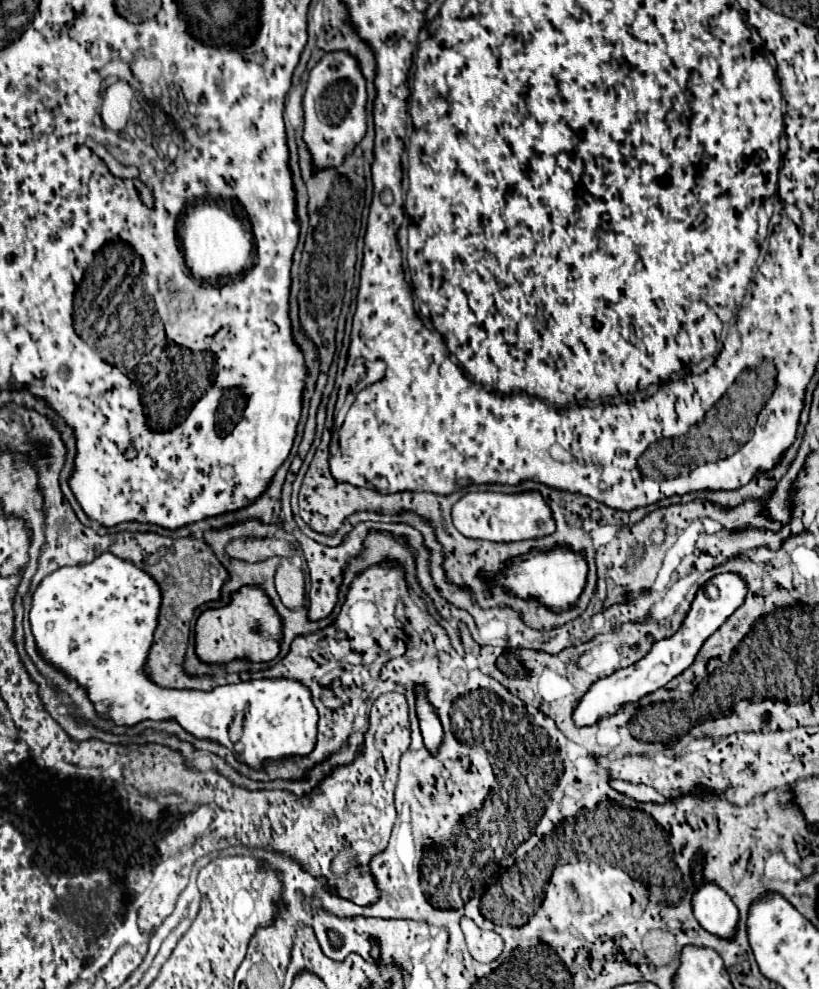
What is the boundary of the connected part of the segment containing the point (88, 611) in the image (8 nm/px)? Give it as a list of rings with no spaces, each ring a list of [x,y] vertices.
[[[101,553],[91,563],[61,567],[41,581],[33,595],[33,609],[29,613],[31,629],[37,649],[45,661],[63,669],[77,679],[95,703],[95,709],[119,725],[135,725],[143,719],[175,719],[195,737],[209,737],[231,747],[239,761],[261,767],[263,759],[281,759],[289,755],[307,755],[315,745],[317,735],[317,707],[311,691],[297,679],[249,679],[231,685],[219,685],[213,691],[199,689],[159,689],[147,677],[147,657],[151,637],[159,623],[161,605],[159,583],[133,561],[123,561],[113,553]]]

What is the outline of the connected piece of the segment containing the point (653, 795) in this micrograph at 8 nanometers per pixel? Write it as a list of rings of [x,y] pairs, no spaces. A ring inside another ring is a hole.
[[[611,781],[611,787],[625,793],[627,797],[635,799],[635,801],[657,801],[657,803],[665,803],[667,797],[657,793],[653,787],[647,787],[647,785],[633,785],[633,783],[627,783],[627,781]]]

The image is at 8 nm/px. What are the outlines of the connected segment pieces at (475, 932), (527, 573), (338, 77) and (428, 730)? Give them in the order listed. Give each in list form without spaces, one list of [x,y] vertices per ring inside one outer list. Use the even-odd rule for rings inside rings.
[[[463,917],[461,929],[465,933],[467,947],[471,949],[471,955],[477,961],[487,961],[489,963],[489,961],[497,959],[497,955],[503,951],[503,939],[493,931],[479,929],[471,919]]]
[[[555,549],[549,553],[531,551],[527,557],[513,559],[513,565],[509,569],[501,571],[499,583],[509,587],[511,593],[515,593],[519,597],[535,595],[543,605],[547,605],[555,611],[561,611],[561,609],[569,609],[573,605],[573,601],[581,595],[581,591],[585,587],[585,577],[587,577],[587,565],[585,565],[583,555],[569,553],[565,549]]]
[[[349,51],[325,53],[321,61],[311,69],[307,91],[303,97],[305,131],[303,139],[313,155],[317,169],[335,167],[343,163],[343,157],[365,137],[367,131],[367,89],[359,61]]]
[[[423,685],[415,687],[415,711],[425,749],[435,757],[443,743],[443,725],[439,721],[439,713],[435,713],[435,705],[431,705],[431,701],[427,699],[427,691],[423,689]]]

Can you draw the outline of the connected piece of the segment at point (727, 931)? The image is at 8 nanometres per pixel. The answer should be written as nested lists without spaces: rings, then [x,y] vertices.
[[[697,853],[691,861],[691,879],[695,881],[695,893],[691,899],[693,915],[703,929],[719,937],[731,937],[739,919],[739,911],[731,897],[715,885],[715,881],[705,879],[703,875],[705,853]]]

